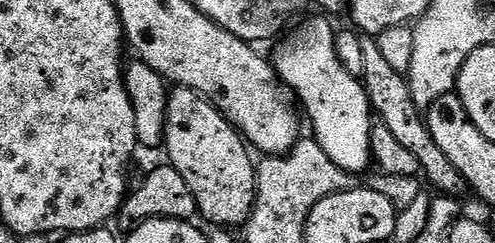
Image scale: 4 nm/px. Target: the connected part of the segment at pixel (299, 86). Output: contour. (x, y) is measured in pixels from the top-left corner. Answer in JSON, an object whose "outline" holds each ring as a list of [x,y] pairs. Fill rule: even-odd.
{"outline":[[[326,16],[317,17],[299,21],[273,47],[272,65],[283,87],[302,101],[310,117],[310,126],[314,129],[312,138],[328,154],[329,160],[349,174],[362,176],[372,166],[372,111],[369,98],[363,83],[348,73],[344,64],[340,64],[334,39],[336,26],[330,23],[333,21]]]}

